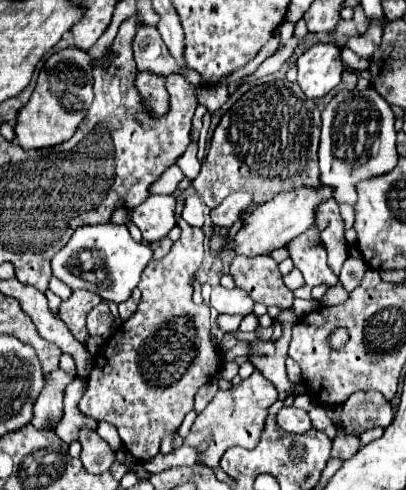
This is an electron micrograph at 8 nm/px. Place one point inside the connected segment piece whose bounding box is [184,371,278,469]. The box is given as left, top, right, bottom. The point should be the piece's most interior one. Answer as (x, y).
(235, 417)

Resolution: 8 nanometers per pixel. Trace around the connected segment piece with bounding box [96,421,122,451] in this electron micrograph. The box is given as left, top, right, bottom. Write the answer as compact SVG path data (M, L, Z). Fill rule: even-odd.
M104 421L98 422L97 433L110 445L113 451L117 451L122 447L122 441L117 429Z

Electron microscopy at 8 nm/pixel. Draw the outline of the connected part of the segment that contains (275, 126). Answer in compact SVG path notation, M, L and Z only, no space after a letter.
M344 71L342 81L328 97L308 101L298 83L286 79L264 83L248 89L220 119L210 151L202 165L200 175L192 181L203 202L210 208L230 195L232 191L248 191L256 203L274 197L286 189L300 185L320 185L320 169L316 161L320 139L320 107L326 107L332 97L344 89L354 89L358 77Z

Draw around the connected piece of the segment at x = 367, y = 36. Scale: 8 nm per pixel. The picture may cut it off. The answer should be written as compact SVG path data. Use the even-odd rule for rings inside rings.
M370 25L364 35L350 37L346 41L346 47L352 49L358 57L372 57L372 53L376 53L376 49L380 49L380 37L382 37L382 27Z

